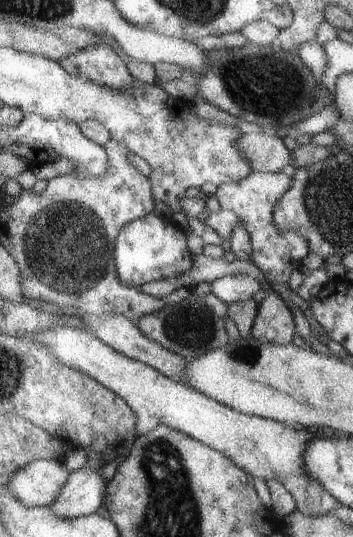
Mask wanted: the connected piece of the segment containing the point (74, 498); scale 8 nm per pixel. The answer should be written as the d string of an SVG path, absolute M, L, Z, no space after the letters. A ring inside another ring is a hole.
M89 460L81 470L71 472L61 488L61 494L57 494L57 498L45 508L63 520L95 514L95 510L103 504L107 486L101 478L103 466L105 464L99 460Z

